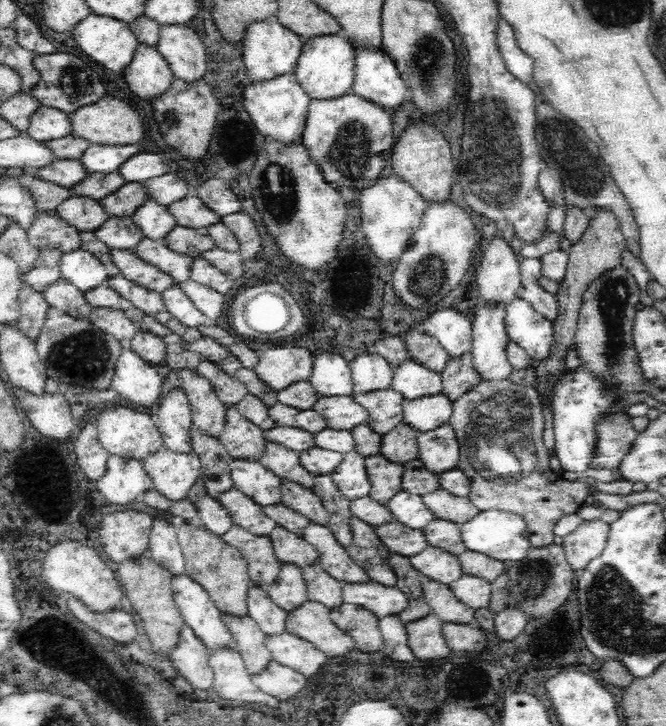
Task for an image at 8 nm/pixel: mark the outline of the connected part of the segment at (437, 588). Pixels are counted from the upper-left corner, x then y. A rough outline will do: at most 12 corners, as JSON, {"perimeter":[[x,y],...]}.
{"perimeter":[[420,576],[423,596],[443,623],[475,624],[476,612],[449,585]]}

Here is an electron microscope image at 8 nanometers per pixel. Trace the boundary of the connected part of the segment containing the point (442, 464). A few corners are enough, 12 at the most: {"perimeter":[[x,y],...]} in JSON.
{"perimeter":[[450,424],[420,433],[432,474],[454,469],[461,444]]}

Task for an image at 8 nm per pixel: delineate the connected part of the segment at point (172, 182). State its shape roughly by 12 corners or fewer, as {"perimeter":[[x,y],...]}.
{"perimeter":[[174,172],[143,180],[166,207],[193,192]]}

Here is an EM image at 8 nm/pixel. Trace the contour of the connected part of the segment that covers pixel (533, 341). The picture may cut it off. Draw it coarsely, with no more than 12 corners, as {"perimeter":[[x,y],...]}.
{"perimeter":[[520,297],[505,331],[532,360],[546,360],[553,322]]}

